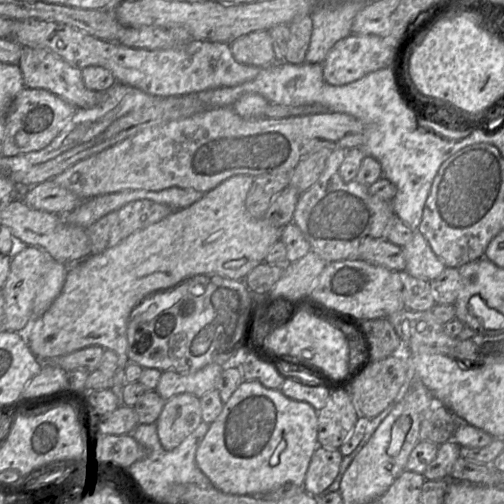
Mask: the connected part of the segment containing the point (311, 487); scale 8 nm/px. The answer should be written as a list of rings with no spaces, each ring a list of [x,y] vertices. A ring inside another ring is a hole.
[[[318,445],[306,472],[304,491],[317,496],[326,490],[337,477],[343,457],[339,448]]]

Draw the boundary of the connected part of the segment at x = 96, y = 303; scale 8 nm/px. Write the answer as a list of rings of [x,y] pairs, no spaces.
[[[246,174],[232,176],[192,205],[174,211],[161,221],[134,232],[100,254],[91,254],[68,265],[61,293],[41,317],[32,320],[28,330],[23,333],[34,355],[40,361],[45,361],[89,346],[101,346],[114,351],[118,356],[118,368],[113,377],[112,390],[118,394],[120,405],[123,405],[123,388],[127,384],[125,371],[130,363],[127,328],[132,311],[146,310],[150,297],[155,292],[178,286],[196,275],[219,275],[244,281],[251,270],[265,262],[271,247],[280,240],[282,228],[275,227],[264,218],[253,218],[247,211],[245,201],[254,178]]]

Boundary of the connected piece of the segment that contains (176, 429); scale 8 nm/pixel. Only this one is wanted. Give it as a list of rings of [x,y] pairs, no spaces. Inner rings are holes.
[[[182,393],[167,400],[156,423],[165,450],[173,450],[202,422],[200,398]]]

